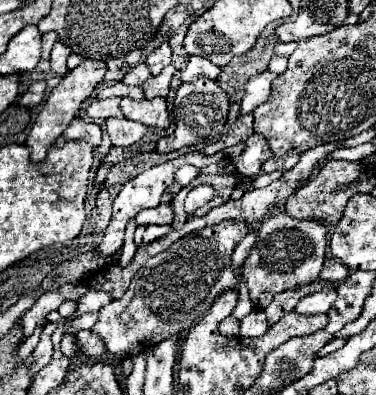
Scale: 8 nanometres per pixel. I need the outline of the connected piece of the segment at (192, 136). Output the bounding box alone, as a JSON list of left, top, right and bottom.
[156,76,228,154]

